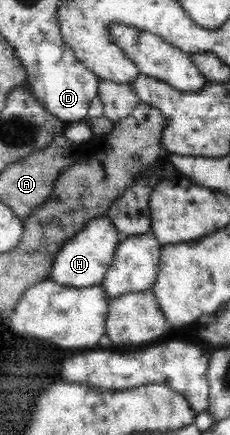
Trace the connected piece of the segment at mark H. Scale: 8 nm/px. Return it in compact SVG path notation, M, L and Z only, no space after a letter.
M108 216L91 219L58 250L52 262L49 279L60 286L101 286L108 266L114 261L114 252L121 239L121 234Z

